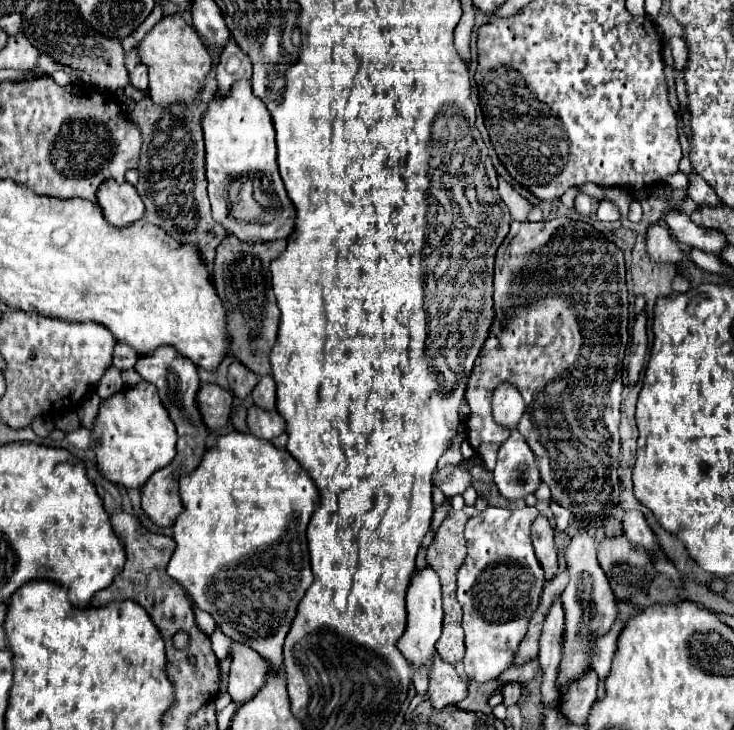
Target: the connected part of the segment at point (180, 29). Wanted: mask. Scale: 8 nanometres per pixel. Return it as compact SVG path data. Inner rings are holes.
M178 13L164 15L140 39L138 55L142 65L148 67L148 75L150 75L148 95L156 105L168 105L170 101L194 101L212 67L212 57L204 47L200 35Z

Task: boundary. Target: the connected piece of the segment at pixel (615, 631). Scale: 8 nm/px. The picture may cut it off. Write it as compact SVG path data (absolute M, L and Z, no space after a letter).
M616 621L606 635L602 635L596 641L590 643L590 655L592 655L590 667L598 673L600 680L597 689L598 700L604 698L604 679L606 679L606 675L610 671L610 663L612 663L612 657L614 657L614 651L616 651L616 639L618 639L622 627L624 627L624 623L622 621Z

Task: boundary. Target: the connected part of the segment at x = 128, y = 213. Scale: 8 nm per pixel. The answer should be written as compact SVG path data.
M106 179L96 191L96 201L102 209L104 219L116 227L138 221L144 213L142 199L130 183L120 185L116 181Z

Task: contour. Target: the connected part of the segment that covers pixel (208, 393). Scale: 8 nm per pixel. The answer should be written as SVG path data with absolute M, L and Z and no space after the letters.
M202 383L196 393L196 403L202 415L202 421L208 429L216 431L228 425L232 413L232 393L210 383Z

